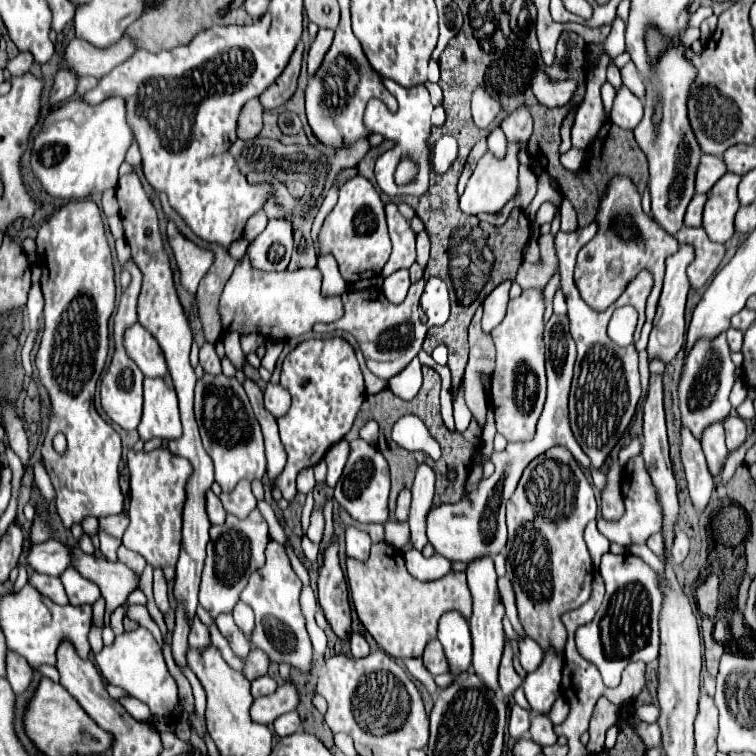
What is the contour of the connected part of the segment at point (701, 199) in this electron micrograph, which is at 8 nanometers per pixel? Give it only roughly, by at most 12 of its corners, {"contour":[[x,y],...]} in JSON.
{"contour":[[695,194],[685,212],[685,226],[701,226],[705,194]]}

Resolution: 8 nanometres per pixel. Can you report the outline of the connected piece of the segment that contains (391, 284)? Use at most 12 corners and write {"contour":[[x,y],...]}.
{"contour":[[397,270],[383,282],[389,302],[401,304],[411,282],[409,270]]}

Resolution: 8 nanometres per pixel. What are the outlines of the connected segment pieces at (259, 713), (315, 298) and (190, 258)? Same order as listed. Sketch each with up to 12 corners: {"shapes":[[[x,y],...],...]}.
{"shapes":[[[291,682],[255,698],[253,722],[269,726],[299,702]],[[239,262],[219,298],[223,332],[289,340],[343,316],[317,268]],[[173,222],[167,242],[181,286],[195,296],[199,280],[213,264],[209,250],[185,240]]]}

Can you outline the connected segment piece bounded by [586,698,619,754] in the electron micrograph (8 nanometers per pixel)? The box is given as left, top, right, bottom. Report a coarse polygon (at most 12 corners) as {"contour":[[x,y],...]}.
{"contour":[[601,698],[594,708],[587,752],[605,748],[605,734],[619,720],[619,710]]}

